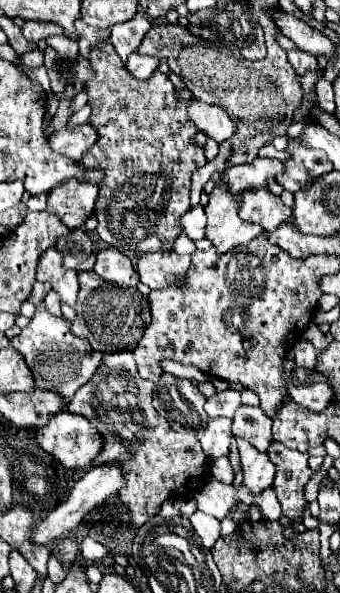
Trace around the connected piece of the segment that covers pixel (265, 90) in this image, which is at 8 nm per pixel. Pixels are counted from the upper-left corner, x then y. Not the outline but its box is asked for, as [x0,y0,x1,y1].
[137,18,303,208]

